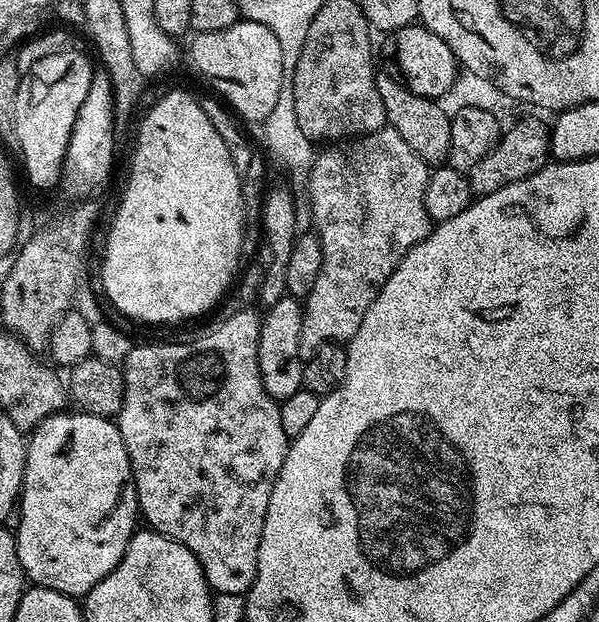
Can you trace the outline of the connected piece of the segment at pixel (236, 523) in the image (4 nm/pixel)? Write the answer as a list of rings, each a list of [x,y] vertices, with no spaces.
[[[245,308],[229,313],[221,326],[213,328],[209,334],[196,338],[193,342],[148,342],[145,346],[133,345],[131,352],[122,363],[124,372],[124,403],[118,415],[120,435],[126,444],[128,459],[132,461],[132,481],[134,497],[139,510],[149,527],[158,534],[172,538],[178,544],[190,548],[206,576],[209,587],[216,594],[247,595],[256,579],[258,568],[258,544],[262,540],[262,524],[266,520],[266,508],[270,504],[270,492],[282,472],[282,464],[288,455],[290,440],[282,432],[280,403],[266,392],[258,368],[258,336],[262,321],[255,309]]]

